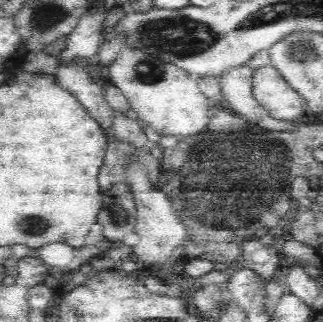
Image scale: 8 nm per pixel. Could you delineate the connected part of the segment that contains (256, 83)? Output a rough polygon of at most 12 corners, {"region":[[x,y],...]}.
{"region":[[271,63],[254,70],[252,96],[277,121],[302,116],[301,96]]}

